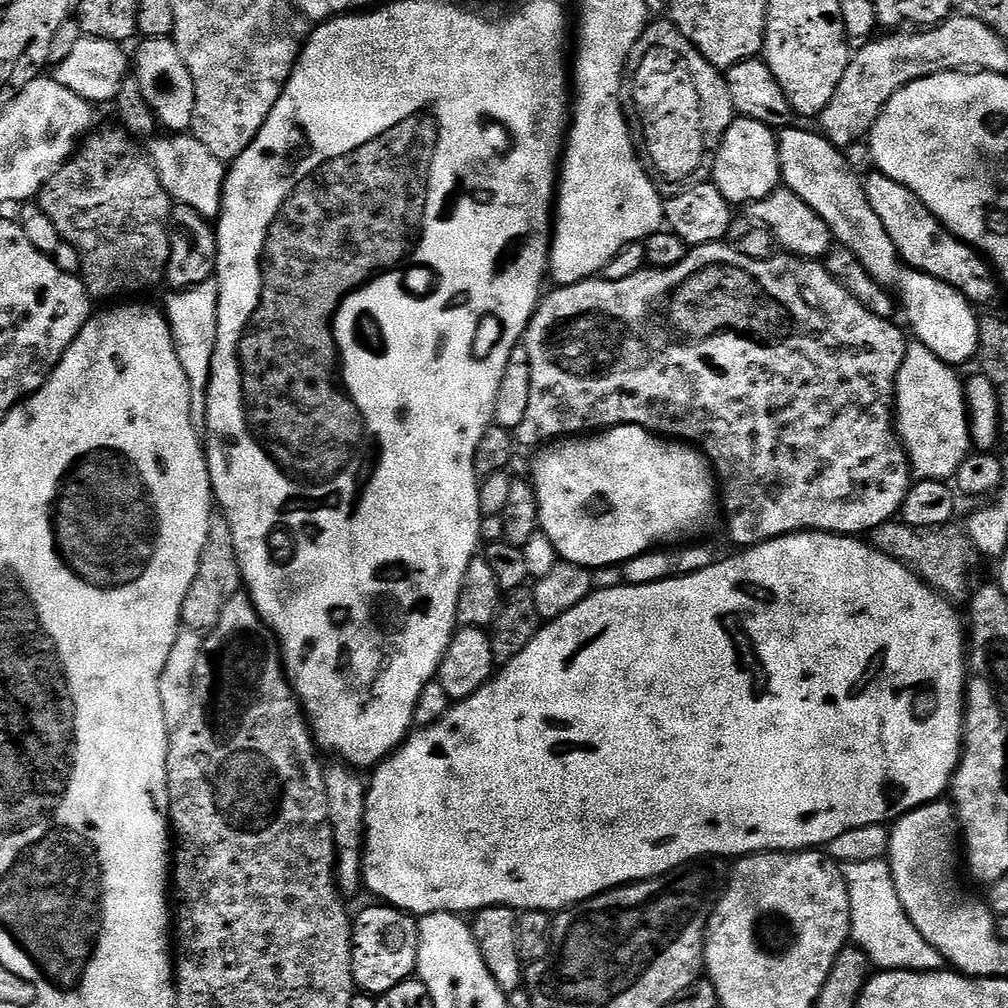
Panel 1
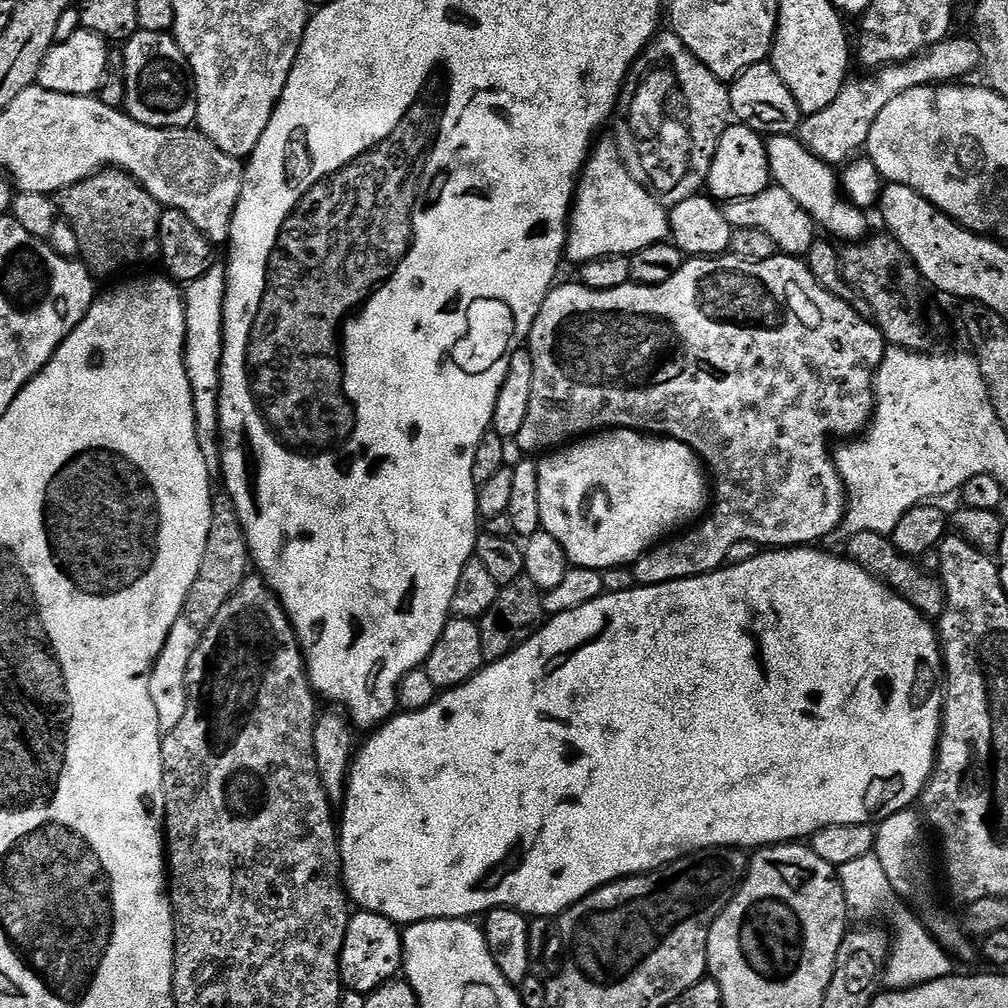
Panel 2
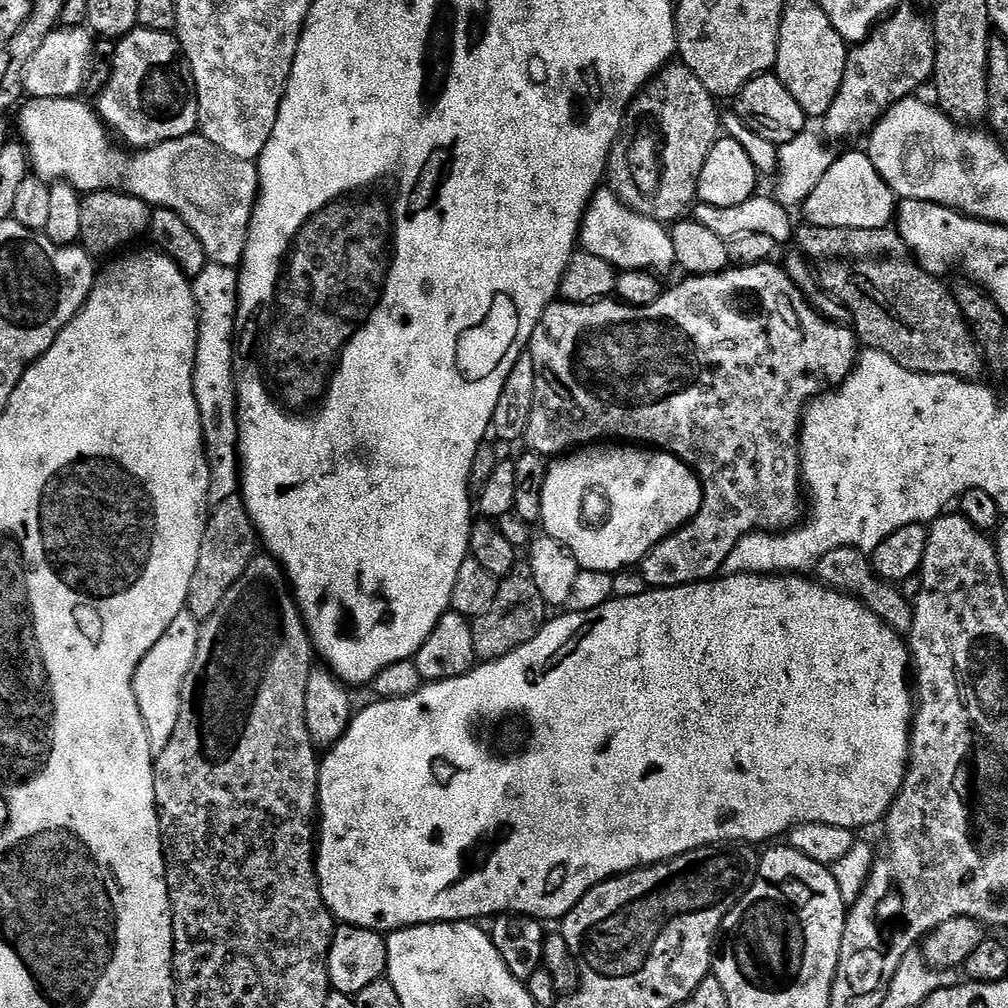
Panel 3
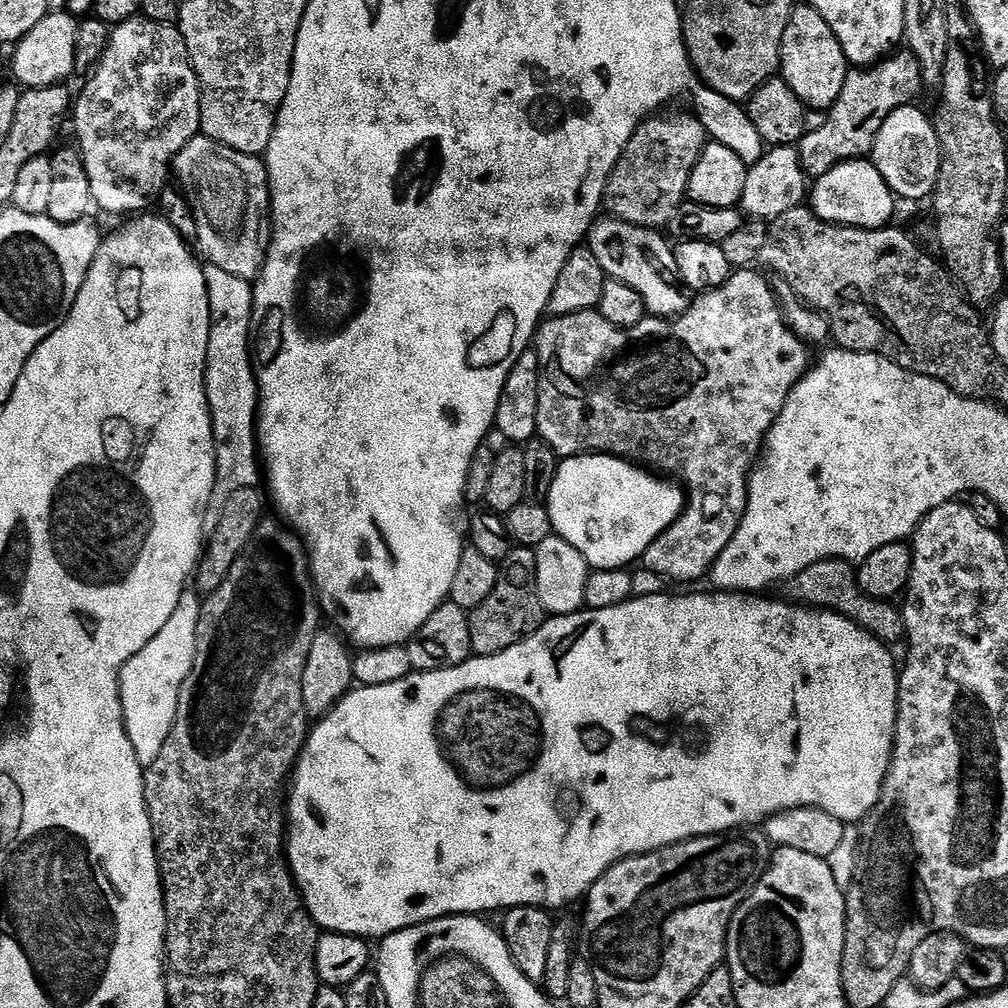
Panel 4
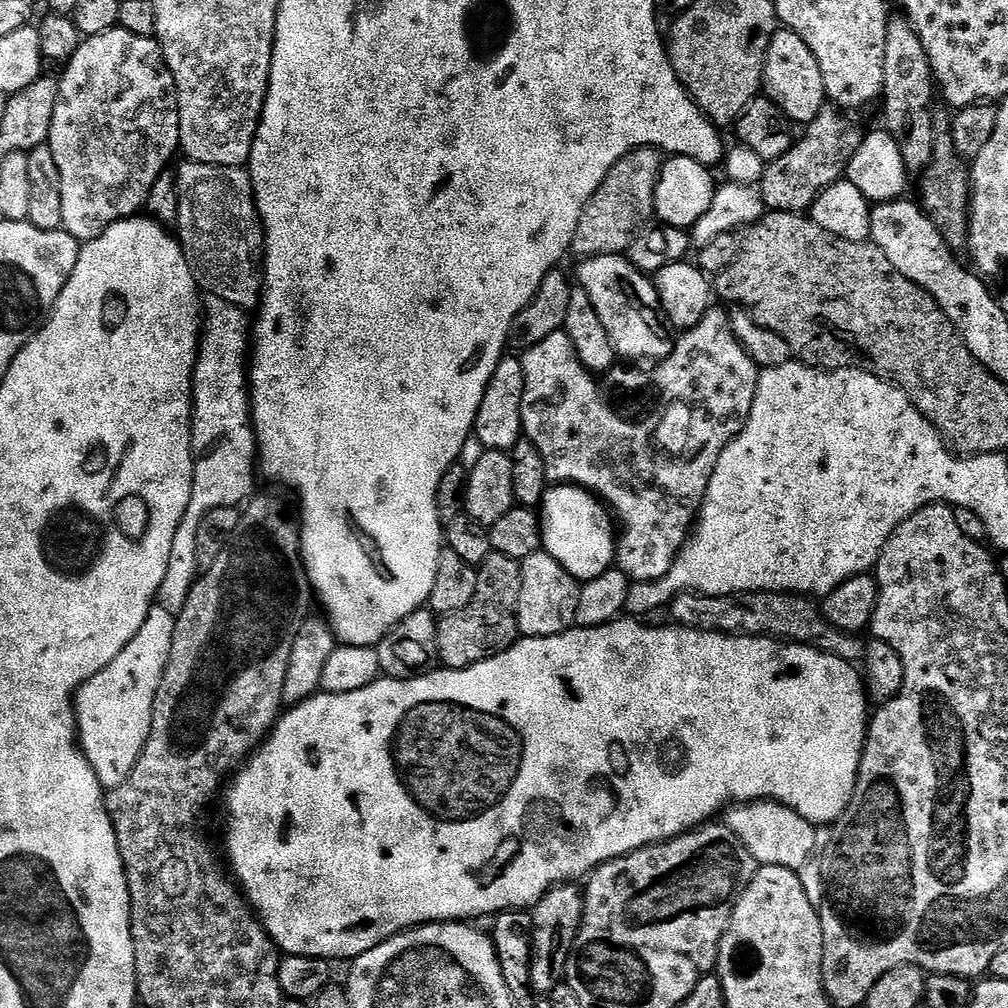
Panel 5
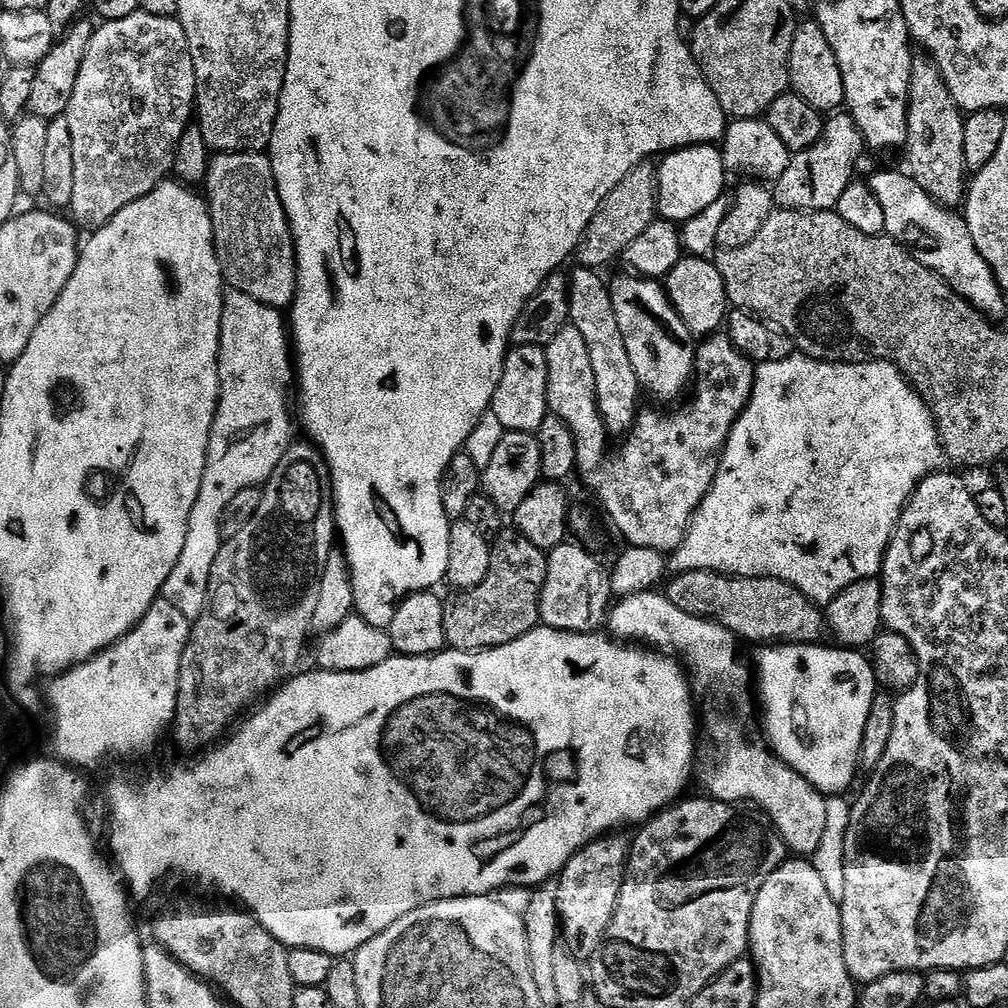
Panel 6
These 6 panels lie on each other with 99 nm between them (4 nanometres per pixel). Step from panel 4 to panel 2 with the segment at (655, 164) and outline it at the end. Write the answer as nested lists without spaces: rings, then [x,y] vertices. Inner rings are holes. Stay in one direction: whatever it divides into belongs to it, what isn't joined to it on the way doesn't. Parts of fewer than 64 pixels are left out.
[[[671,30],[661,31],[656,39],[648,45],[648,48],[649,50],[656,50],[656,54],[660,50],[666,50],[664,56],[672,56],[674,64],[678,66],[678,76],[682,80],[682,86],[684,86],[684,90],[690,98],[690,104],[692,104],[692,122],[694,122],[692,132],[694,132],[694,140],[696,140],[694,142],[694,160],[692,160],[694,162],[694,174],[690,174],[690,178],[682,178],[680,188],[674,184],[666,194],[656,196],[656,199],[664,205],[665,209],[671,210],[678,202],[697,195],[708,183],[710,166],[714,162],[718,142],[724,131],[728,129],[730,117],[732,116],[732,107],[728,97],[729,85],[714,74],[710,74],[710,70],[706,70],[706,66],[702,62],[698,62],[695,54]]]

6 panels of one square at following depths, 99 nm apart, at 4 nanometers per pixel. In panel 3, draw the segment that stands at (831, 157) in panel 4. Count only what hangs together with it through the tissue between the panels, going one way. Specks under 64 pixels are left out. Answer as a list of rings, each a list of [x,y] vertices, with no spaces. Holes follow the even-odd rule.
[[[901,6],[895,12],[884,17],[868,39],[855,45],[846,58],[846,74],[842,74],[842,86],[838,86],[838,94],[830,106],[830,110],[822,118],[823,135],[828,136],[860,136],[871,133],[878,121],[884,117],[892,105],[899,100],[915,97],[924,83],[933,79],[936,71],[936,42],[931,23],[923,20],[912,8]]]

